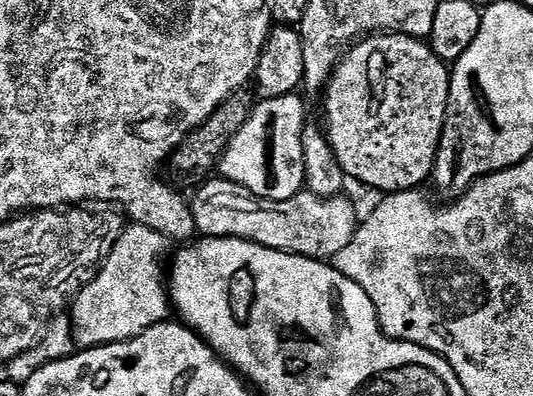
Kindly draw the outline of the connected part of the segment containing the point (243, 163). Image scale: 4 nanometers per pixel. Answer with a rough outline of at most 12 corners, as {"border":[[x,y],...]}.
{"border":[[264,98],[224,152],[221,177],[273,202],[306,184],[306,106]]}

